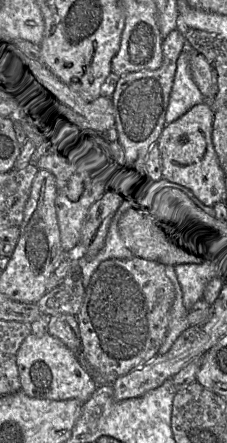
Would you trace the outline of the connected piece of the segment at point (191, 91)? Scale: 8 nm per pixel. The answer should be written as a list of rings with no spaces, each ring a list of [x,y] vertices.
[[[186,48],[177,59],[173,86],[165,115],[166,124],[174,122],[192,107],[205,101],[192,78],[190,69],[192,53],[190,48]]]

